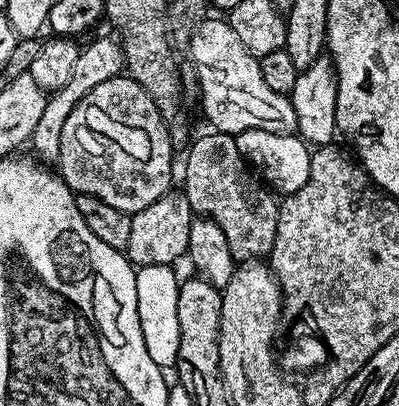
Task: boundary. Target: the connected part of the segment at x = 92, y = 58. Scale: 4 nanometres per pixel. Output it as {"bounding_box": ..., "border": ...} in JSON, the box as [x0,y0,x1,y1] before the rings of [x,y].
{"bounding_box":[30,39,125,161],"border":[[[115,39],[112,40],[92,40],[88,45],[85,43],[78,54],[78,62],[74,62],[74,71],[70,73],[70,82],[66,82],[66,86],[62,86],[57,92],[48,96],[46,110],[42,110],[42,118],[38,118],[38,126],[34,126],[34,134],[30,141],[30,148],[33,148],[31,151],[41,161],[59,161],[62,126],[66,126],[66,118],[70,118],[74,106],[78,106],[78,102],[82,102],[82,98],[86,98],[86,94],[90,94],[90,90],[94,90],[94,86],[98,86],[102,82],[110,82],[110,78],[119,76],[125,71],[123,47]]]}

